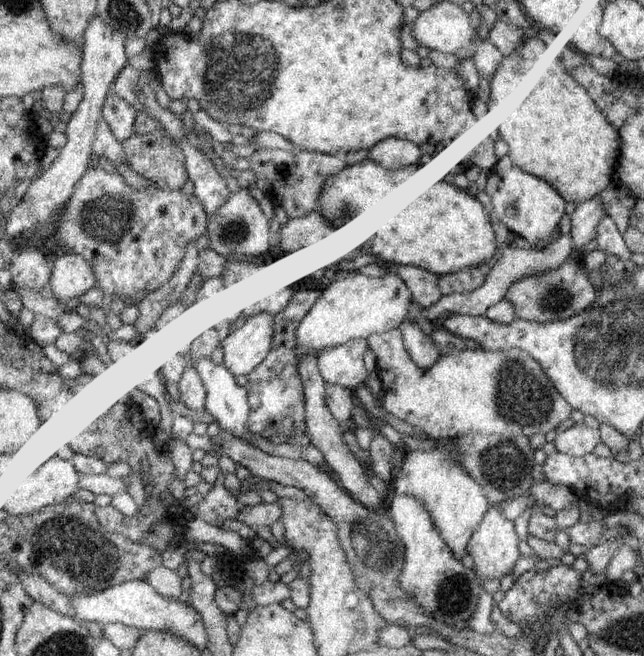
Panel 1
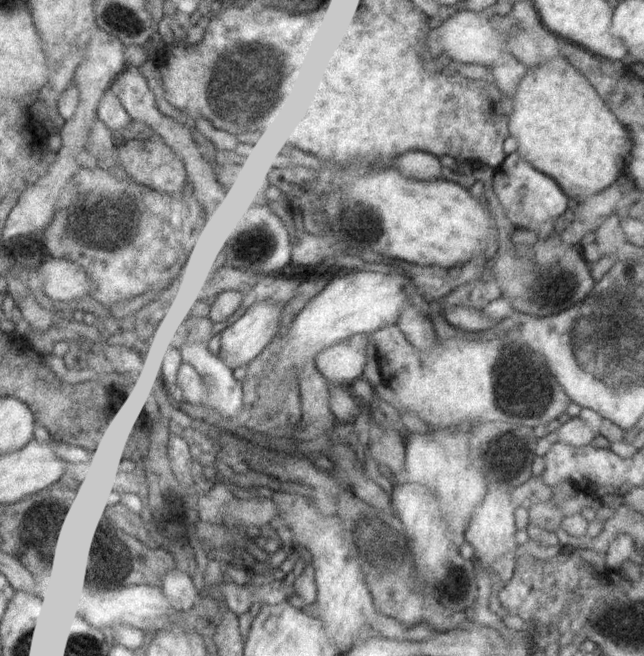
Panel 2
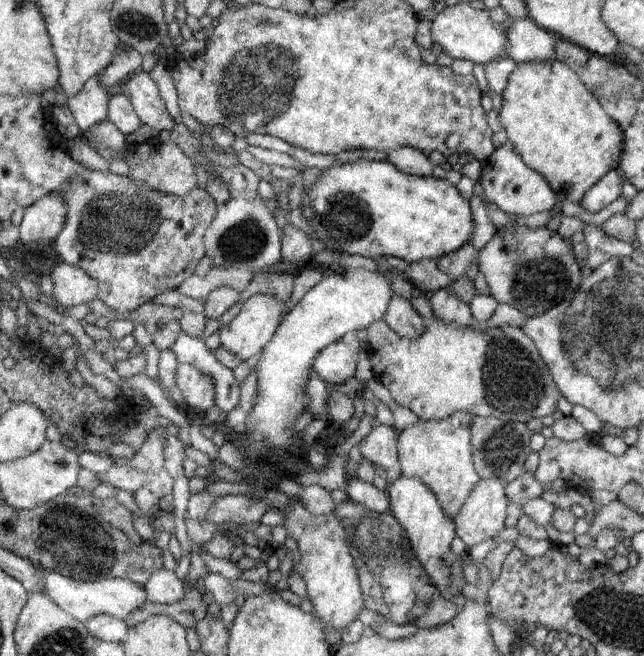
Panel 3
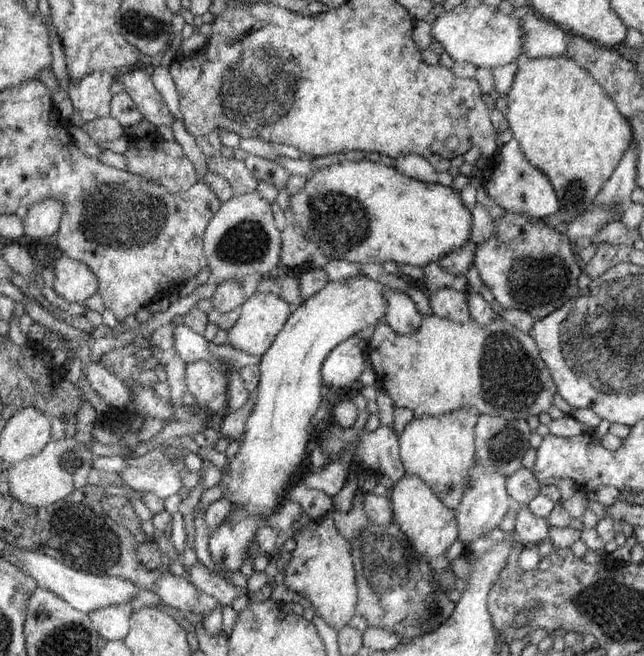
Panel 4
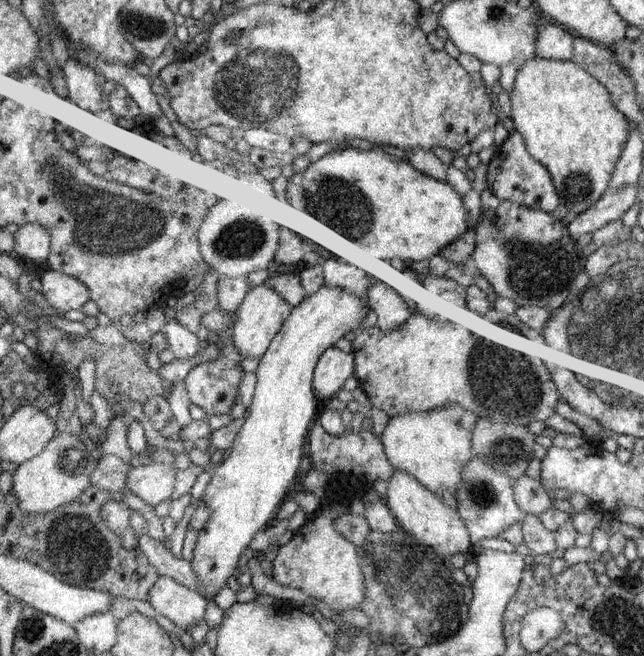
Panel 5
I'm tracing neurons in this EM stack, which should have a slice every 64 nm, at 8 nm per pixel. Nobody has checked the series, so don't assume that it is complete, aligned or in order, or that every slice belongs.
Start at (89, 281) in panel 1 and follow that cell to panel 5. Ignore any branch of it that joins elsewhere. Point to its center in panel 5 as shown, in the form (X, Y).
(63, 293)

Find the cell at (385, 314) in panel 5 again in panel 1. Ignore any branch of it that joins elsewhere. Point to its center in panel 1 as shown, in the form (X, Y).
(424, 354)

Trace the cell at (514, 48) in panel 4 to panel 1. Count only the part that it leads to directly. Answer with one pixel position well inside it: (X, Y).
(443, 28)

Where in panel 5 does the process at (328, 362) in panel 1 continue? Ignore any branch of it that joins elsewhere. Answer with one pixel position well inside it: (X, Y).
(332, 370)

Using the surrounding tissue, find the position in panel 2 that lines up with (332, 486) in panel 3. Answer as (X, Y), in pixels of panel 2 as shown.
(338, 488)

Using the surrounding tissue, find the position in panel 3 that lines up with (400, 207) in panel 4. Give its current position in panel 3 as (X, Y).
(401, 203)

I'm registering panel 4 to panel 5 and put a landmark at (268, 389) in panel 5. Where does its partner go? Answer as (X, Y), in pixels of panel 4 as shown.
(273, 380)

